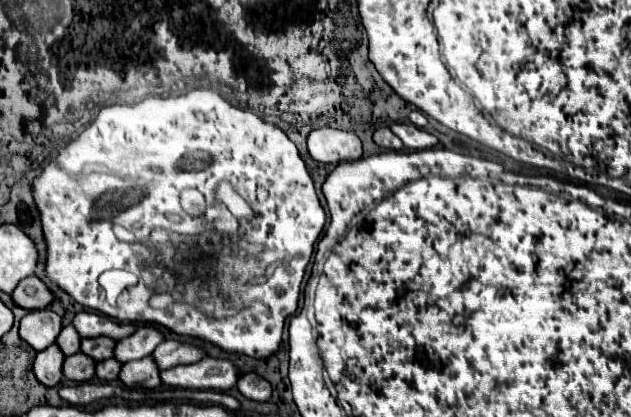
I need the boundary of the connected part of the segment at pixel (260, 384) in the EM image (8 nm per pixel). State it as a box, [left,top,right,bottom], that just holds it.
[237,373,271,401]

